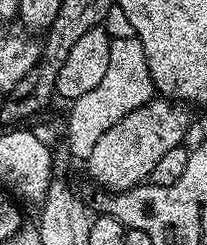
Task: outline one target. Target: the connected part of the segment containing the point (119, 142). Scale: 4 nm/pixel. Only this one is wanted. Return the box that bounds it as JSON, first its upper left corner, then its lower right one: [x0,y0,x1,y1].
[88,98,189,193]

